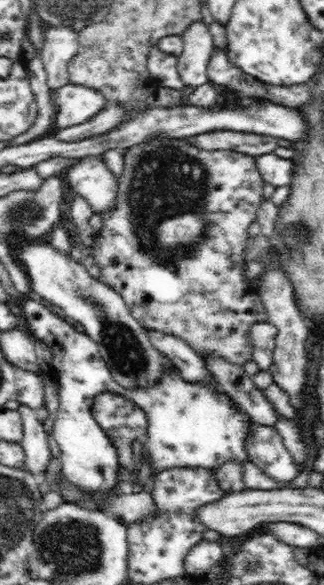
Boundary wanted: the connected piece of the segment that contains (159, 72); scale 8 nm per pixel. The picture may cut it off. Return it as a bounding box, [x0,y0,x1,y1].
[146,45,184,89]

